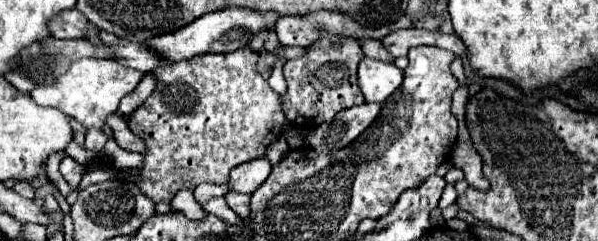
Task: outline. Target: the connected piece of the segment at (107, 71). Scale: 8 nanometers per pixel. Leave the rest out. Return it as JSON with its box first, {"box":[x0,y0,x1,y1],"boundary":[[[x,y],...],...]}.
{"box":[29,59,145,151],"boundary":[[[77,59],[71,63],[71,67],[55,79],[53,85],[37,85],[29,95],[33,97],[35,103],[45,105],[45,107],[55,107],[63,111],[65,115],[71,115],[75,121],[79,121],[85,129],[85,147],[89,151],[103,151],[107,143],[107,135],[103,133],[105,119],[117,111],[119,101],[131,93],[137,83],[143,79],[145,73],[121,65],[117,59]]]}

